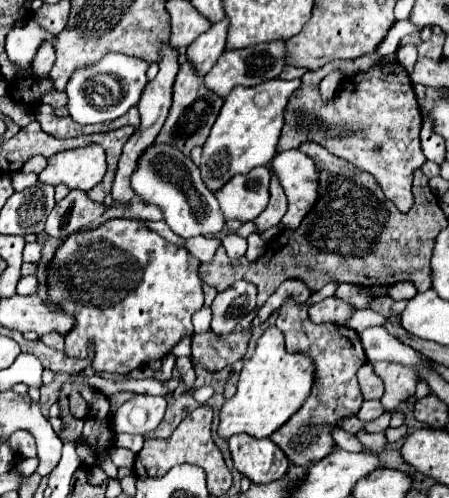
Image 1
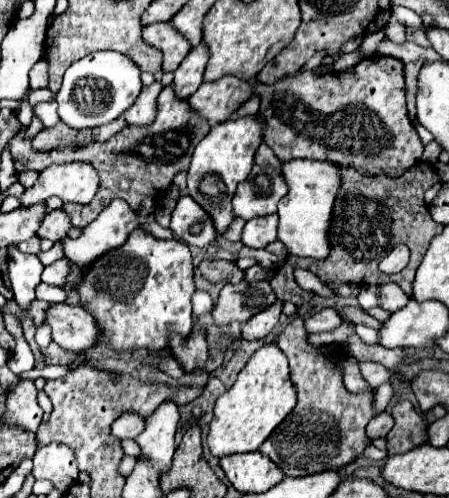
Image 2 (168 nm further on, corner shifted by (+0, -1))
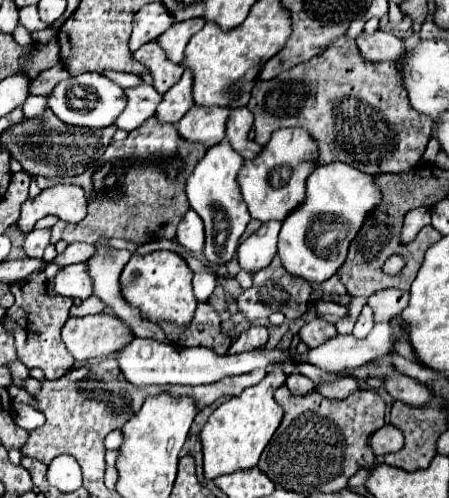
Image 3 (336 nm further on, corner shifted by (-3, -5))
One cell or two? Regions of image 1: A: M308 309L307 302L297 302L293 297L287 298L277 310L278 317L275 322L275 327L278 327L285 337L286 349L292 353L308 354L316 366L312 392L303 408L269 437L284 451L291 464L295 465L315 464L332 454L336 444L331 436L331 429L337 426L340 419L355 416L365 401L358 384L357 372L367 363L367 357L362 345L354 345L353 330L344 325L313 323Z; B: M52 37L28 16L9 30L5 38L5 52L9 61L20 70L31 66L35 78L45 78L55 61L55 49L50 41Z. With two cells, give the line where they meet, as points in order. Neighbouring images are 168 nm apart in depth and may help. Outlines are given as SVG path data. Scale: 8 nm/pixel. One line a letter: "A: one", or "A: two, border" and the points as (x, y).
A: one
B: two, border (49, 41), (46, 39), (35, 51), (31, 66)

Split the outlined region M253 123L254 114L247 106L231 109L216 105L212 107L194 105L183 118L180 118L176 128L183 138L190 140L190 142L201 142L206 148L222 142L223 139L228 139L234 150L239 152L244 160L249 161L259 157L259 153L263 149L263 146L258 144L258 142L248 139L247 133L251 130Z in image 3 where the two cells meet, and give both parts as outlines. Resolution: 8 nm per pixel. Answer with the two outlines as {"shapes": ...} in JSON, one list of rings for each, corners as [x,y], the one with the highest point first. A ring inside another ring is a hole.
{"shapes":[[[[194,105],[176,124],[177,131],[190,142],[201,142],[210,148],[226,139],[227,121],[231,108]]],[[[247,106],[232,109],[227,121],[226,139],[246,161],[259,157],[263,149],[258,142],[248,139],[247,133],[251,130],[253,123],[254,114]]]]}

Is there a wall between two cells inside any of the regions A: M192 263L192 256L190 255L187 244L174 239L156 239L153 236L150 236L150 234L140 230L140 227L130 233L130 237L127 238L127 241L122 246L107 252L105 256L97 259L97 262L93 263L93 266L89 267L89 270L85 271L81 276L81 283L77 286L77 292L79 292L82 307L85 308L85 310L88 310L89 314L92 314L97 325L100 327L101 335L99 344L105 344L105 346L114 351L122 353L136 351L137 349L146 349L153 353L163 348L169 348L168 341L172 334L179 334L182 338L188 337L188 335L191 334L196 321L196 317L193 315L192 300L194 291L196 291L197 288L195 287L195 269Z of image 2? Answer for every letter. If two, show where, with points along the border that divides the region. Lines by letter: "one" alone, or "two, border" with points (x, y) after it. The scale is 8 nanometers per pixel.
A: one

